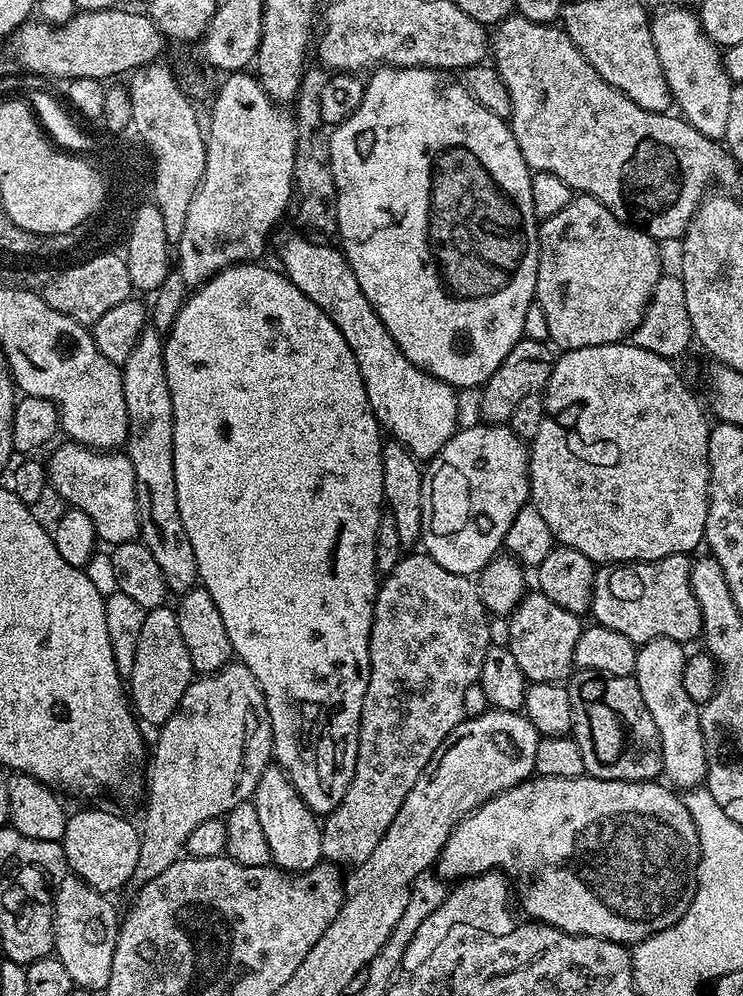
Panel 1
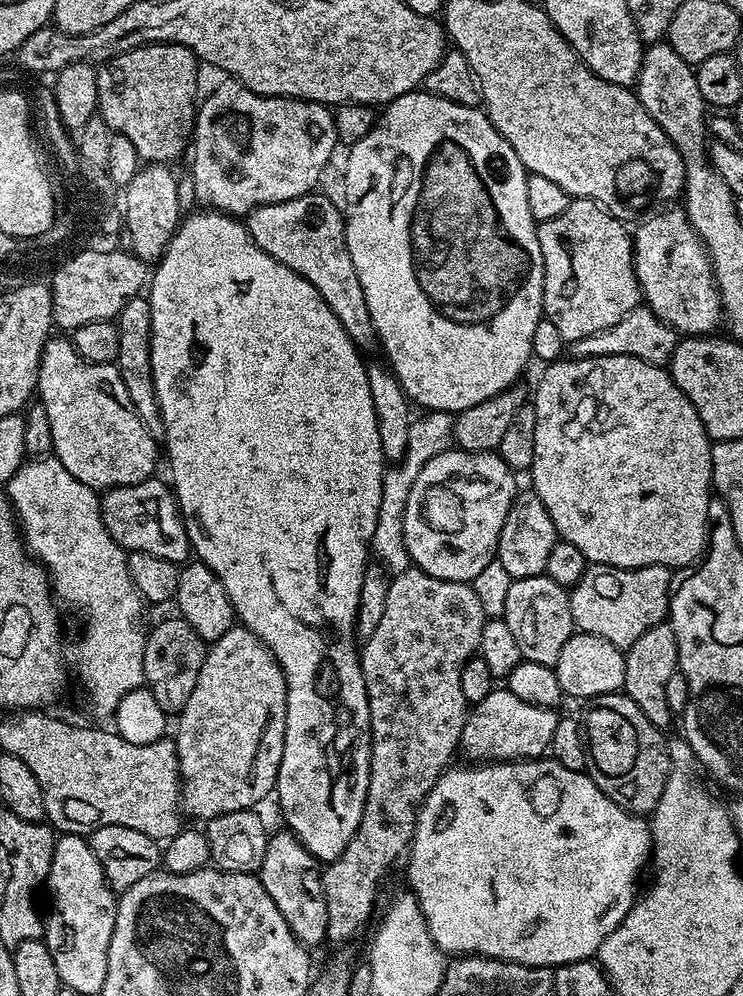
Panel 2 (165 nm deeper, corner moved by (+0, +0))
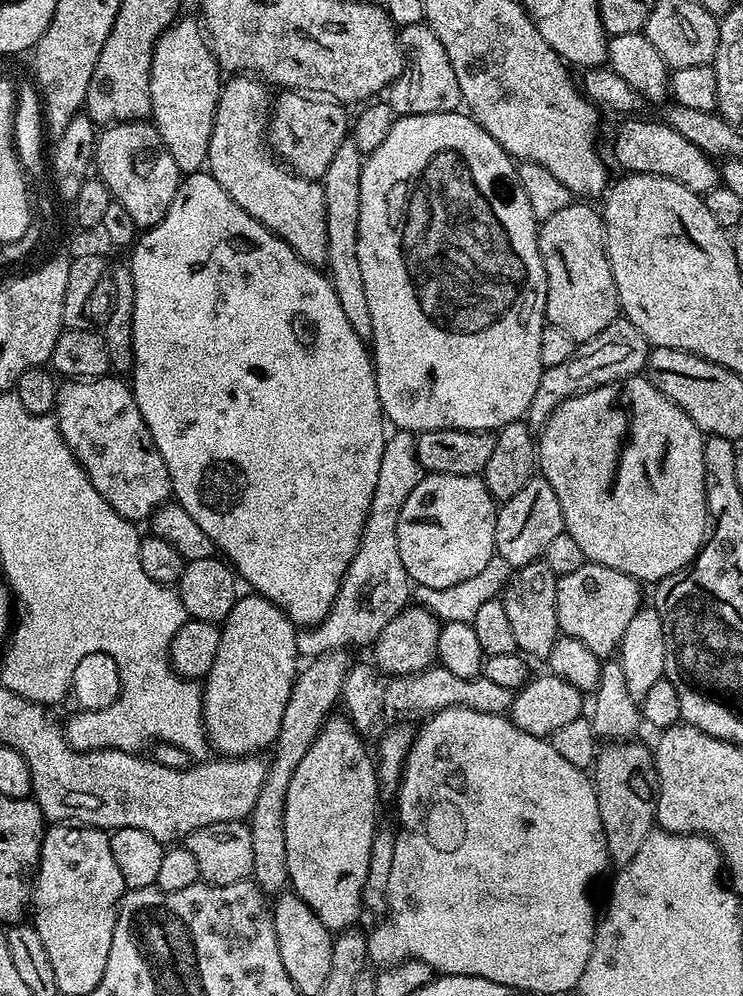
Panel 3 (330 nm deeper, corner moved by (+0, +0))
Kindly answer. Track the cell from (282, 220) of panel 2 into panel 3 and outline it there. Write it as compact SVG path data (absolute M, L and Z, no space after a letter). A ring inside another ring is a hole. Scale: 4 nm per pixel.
M236 74L223 81L220 90L220 101L216 107L214 118L214 130L210 134L210 150L206 170L262 226L266 226L278 238L282 238L300 255L308 264L324 266L328 263L328 251L326 250L326 198L323 187L315 180L308 180L305 176L299 176L291 168L278 162L266 139L266 129L270 121L270 109L274 103L273 93L265 81L251 74Z

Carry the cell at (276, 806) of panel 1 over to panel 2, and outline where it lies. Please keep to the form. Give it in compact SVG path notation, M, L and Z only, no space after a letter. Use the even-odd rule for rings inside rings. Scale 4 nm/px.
M281 830L273 831L269 835L266 858L262 858L262 866L258 873L260 887L274 902L274 906L278 906L286 926L290 926L296 941L309 950L315 949L315 944L323 945L328 934L326 902L320 891L321 875L321 861L313 858L310 850L302 846L302 842L294 833Z

